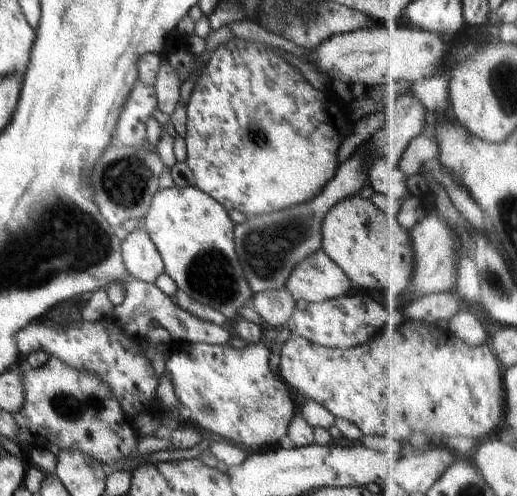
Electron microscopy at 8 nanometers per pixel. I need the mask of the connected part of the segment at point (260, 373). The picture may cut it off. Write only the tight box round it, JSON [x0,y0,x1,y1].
[166,342,296,449]

